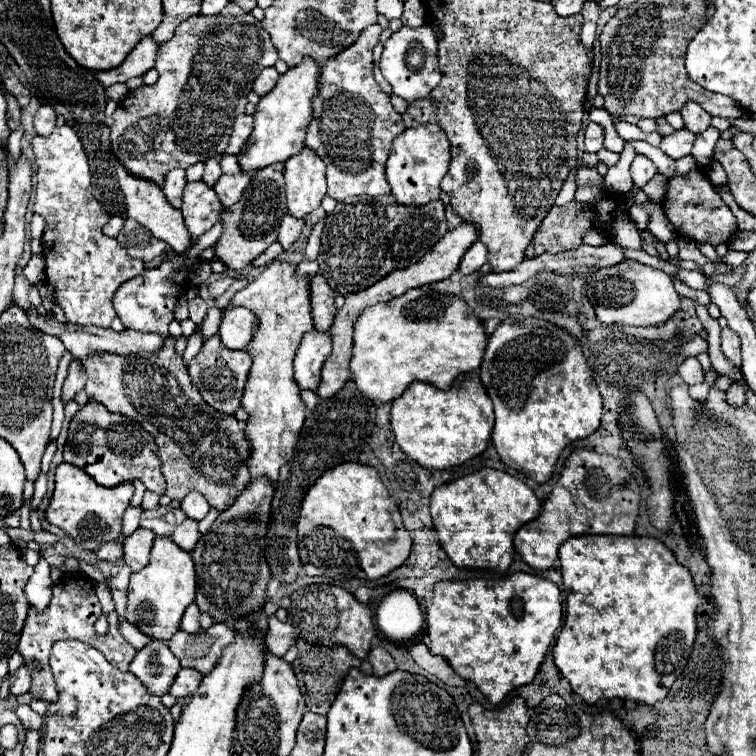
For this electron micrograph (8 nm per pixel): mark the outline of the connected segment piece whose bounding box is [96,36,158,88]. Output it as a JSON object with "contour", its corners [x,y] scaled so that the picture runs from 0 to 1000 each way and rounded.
{"contour":[[[196,48],[193,53],[188,53],[188,58],[183,58],[183,63],[177,63],[177,69],[172,69],[172,74],[159,85],[159,90],[127,95],[130,108],[138,116],[143,116],[153,108],[169,108],[172,103],[190,101],[198,90],[204,90],[206,66],[209,66],[209,58]]]}

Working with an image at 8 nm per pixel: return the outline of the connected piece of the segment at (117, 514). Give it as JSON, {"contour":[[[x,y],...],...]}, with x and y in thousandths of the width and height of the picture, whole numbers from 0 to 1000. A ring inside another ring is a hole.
{"contour":[[[82,611],[74,619],[74,646],[61,672],[61,688],[90,704],[106,725],[127,730],[135,720],[159,709],[161,680],[172,669],[175,653],[177,643],[172,638],[159,640],[156,646],[135,646],[127,635],[119,635],[108,619]]]}

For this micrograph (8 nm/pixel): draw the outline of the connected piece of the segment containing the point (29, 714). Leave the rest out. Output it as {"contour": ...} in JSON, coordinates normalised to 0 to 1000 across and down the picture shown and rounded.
{"contour":[[[26,931],[20,943],[34,967],[38,964],[56,966],[58,959],[57,950],[45,942],[38,933]]]}

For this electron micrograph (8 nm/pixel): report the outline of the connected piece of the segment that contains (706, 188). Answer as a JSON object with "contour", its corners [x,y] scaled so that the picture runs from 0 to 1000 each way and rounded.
{"contour":[[[926,222],[913,225],[905,233],[894,233],[884,241],[878,280],[884,280],[884,291],[889,294],[894,307],[918,320],[937,320],[942,325],[950,325],[952,320],[966,317],[966,312],[974,307],[968,278],[958,270],[947,249],[942,249],[934,228]]]}

